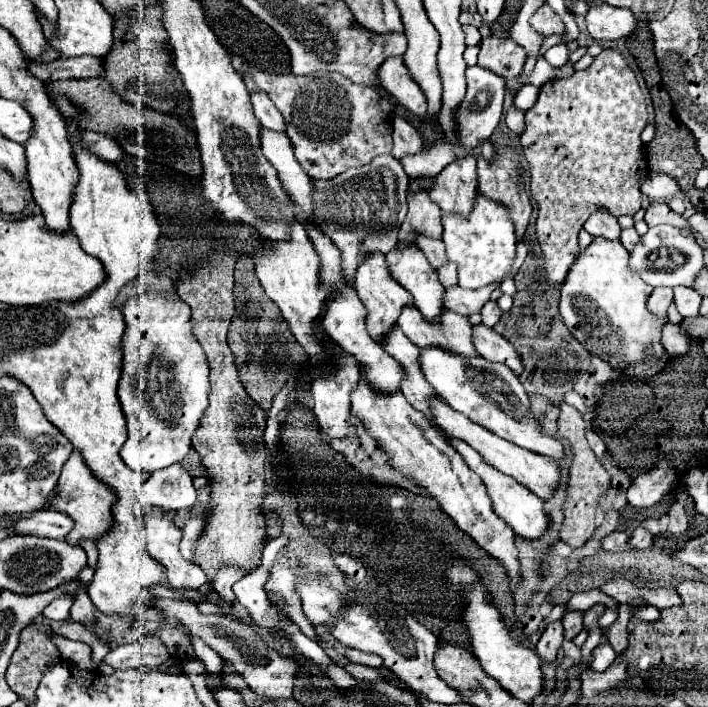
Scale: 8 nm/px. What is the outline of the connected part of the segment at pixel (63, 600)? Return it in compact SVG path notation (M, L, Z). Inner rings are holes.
M63 595L63 597L55 599L51 605L47 605L43 615L47 619L53 619L53 621L65 621L65 619L69 619L71 605L73 605L73 599L69 595Z

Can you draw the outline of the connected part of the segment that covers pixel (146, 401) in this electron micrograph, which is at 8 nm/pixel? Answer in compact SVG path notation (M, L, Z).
M139 275L137 285L149 285L149 291L139 293L123 305L121 313L127 323L123 341L121 341L121 353L123 353L123 365L121 365L121 377L117 387L117 397L121 403L121 411L127 421L127 441L121 447L121 459L135 471L147 471L153 473L157 469L169 467L177 461L183 461L185 455L191 449L191 435L195 433L199 419L203 417L203 411L207 409L207 393L209 393L209 365L205 351L197 343L197 339L191 333L191 307L185 301L173 301L167 297L161 297L161 291L173 289L173 281L169 277L147 277Z

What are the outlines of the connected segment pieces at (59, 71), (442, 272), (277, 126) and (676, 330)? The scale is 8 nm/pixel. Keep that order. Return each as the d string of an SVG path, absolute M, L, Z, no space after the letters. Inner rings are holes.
M73 57L59 59L53 63L29 63L31 73L41 81L57 81L57 79L89 79L99 77L103 73L103 59L97 57Z
M443 265L439 271L437 271L437 277L441 281L443 287L453 287L457 285L457 271L455 271L455 265Z
M263 91L253 93L251 101L255 107L255 115L263 127L273 129L273 131L285 131L285 119L281 117L281 113L277 111L277 107L273 105L273 101L269 99L267 93L263 93Z
M666 323L663 327L663 345L669 355L685 355L690 349L691 337L677 324Z

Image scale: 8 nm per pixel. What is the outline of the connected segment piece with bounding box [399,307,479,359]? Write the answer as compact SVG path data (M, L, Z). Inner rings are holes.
M405 307L399 317L401 331L417 347L439 347L449 349L461 357L479 357L473 345L473 327L467 317L461 317L449 309L441 313L437 323L427 323L417 307Z

